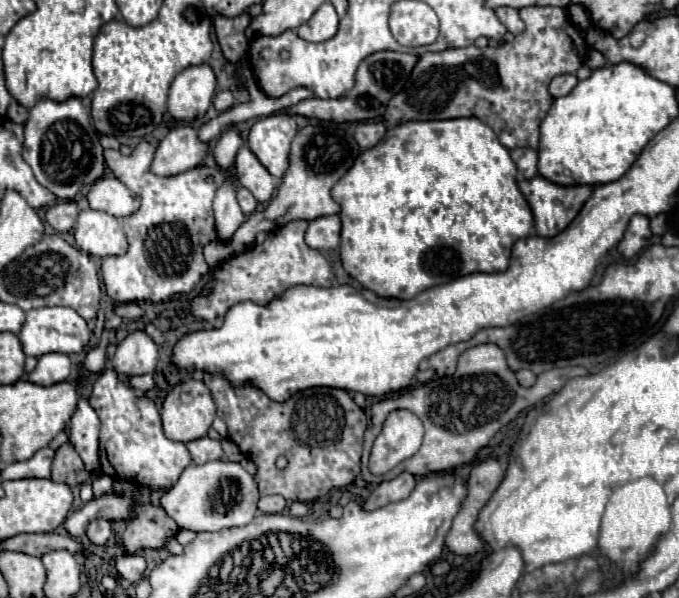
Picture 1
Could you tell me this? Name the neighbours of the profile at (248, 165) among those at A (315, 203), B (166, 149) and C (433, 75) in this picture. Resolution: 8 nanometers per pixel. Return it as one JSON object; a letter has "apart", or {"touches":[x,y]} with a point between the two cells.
{"A":{"touches":[274,191]},"B":"apart","C":"apart"}

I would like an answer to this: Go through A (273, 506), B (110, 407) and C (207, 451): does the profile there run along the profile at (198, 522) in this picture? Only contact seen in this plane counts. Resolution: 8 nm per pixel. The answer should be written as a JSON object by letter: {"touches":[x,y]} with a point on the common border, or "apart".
{"A":{"touches":[257,504]},"B":{"touches":[179,477]},"C":{"touches":[208,461]}}

